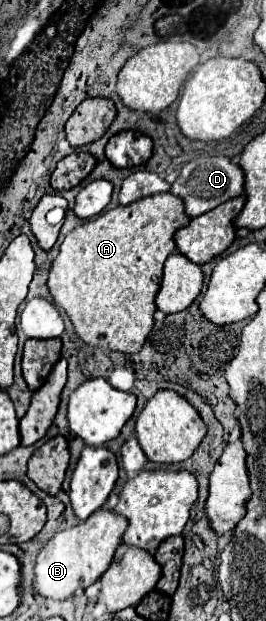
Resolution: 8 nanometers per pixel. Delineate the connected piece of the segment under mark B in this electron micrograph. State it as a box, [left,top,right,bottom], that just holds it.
[32,509,126,601]

